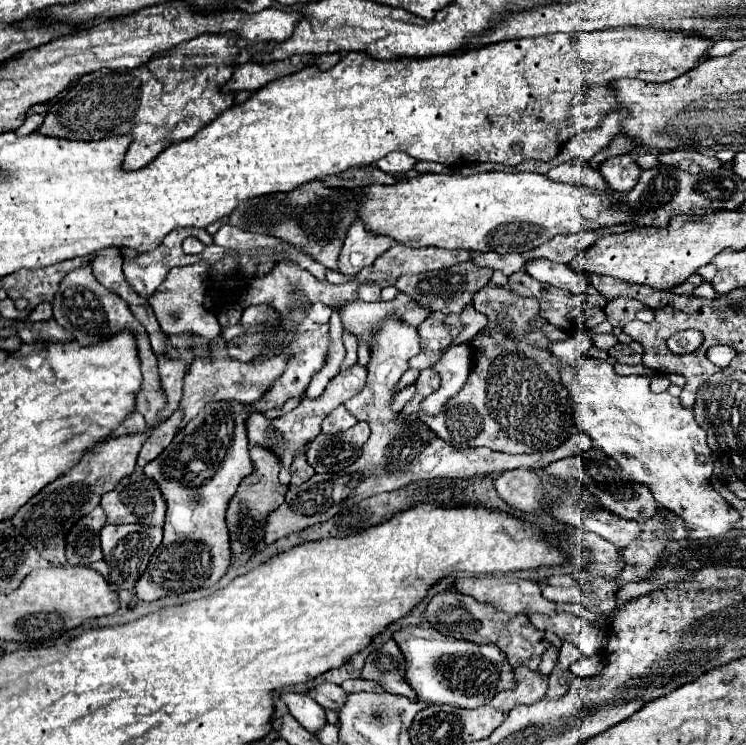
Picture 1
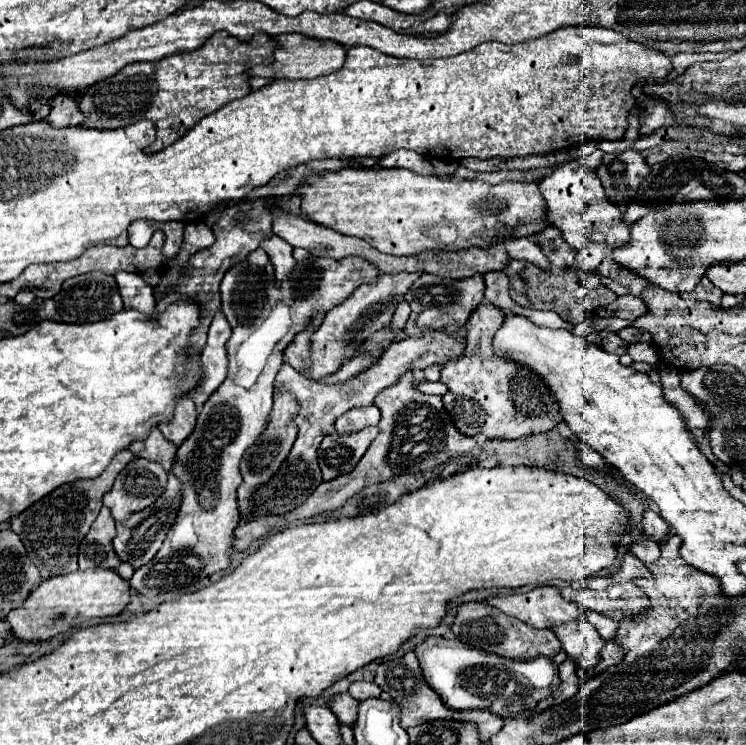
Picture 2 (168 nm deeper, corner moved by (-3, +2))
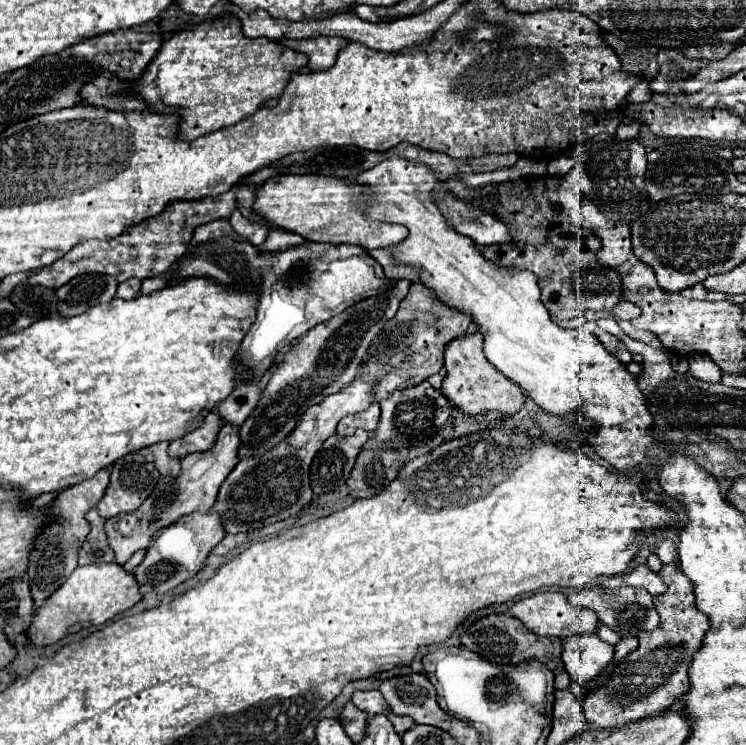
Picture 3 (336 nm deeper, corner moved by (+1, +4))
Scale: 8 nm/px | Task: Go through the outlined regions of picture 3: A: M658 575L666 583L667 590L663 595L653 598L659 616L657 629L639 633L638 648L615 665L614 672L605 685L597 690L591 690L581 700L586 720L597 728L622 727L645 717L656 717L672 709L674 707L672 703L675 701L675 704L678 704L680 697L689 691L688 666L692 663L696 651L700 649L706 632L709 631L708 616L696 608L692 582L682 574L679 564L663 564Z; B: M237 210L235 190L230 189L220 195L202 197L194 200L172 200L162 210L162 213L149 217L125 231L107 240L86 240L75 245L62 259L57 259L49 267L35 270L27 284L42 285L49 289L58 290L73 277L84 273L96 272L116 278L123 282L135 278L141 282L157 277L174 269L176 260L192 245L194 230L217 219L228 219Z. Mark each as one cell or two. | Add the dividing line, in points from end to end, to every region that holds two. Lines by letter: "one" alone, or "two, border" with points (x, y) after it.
A: one
B: one

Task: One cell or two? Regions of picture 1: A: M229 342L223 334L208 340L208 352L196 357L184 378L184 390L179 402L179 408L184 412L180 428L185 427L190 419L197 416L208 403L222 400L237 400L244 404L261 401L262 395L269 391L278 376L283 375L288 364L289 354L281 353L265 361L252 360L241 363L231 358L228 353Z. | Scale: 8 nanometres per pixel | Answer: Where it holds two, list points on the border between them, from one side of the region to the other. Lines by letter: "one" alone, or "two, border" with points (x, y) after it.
A: one

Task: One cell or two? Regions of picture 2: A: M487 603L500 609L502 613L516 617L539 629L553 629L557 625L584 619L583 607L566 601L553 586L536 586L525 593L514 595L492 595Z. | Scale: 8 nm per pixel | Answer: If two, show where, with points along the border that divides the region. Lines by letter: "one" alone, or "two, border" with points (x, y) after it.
A: one

